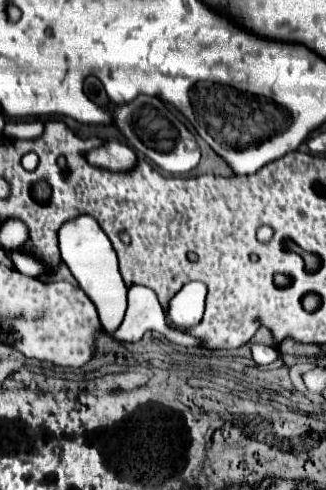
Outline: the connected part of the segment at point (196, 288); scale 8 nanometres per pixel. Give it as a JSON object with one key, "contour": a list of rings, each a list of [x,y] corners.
{"contour":[[[202,281],[186,283],[172,299],[166,311],[168,321],[178,331],[190,331],[202,321],[204,315],[204,299],[206,299],[206,285]]]}

